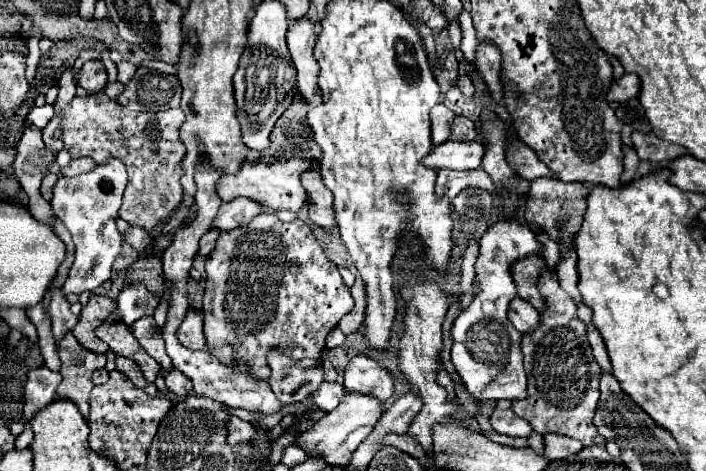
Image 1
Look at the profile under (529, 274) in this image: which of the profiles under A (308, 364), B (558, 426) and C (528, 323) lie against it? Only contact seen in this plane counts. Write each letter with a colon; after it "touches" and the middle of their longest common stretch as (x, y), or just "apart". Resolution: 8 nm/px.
A: apart
B: touches (538, 290)
C: touches (529, 303)

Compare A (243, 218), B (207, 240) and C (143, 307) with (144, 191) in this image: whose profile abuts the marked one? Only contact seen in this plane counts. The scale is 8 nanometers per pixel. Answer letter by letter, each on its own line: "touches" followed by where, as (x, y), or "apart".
A: apart
B: apart
C: apart

